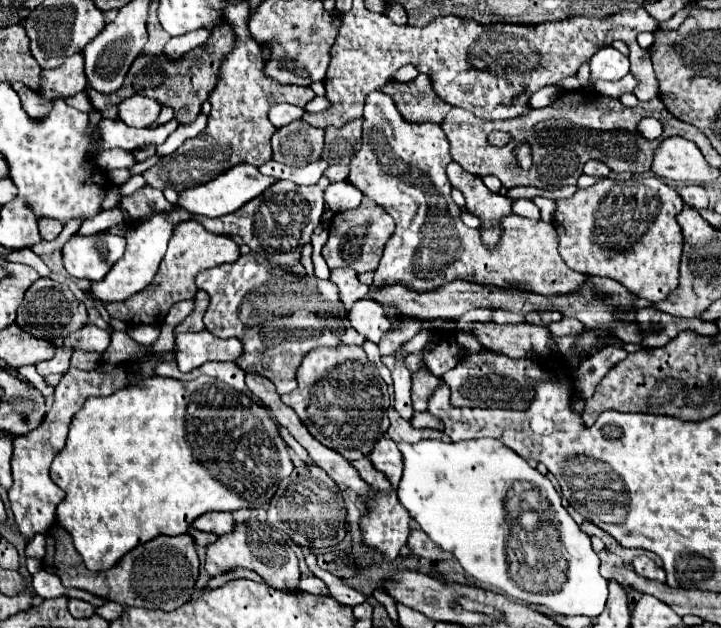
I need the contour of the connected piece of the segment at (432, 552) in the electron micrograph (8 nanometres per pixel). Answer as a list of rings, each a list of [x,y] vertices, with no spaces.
[[[413,529],[413,531],[411,531],[407,547],[409,547],[411,553],[415,553],[415,555],[419,555],[419,557],[433,559],[433,561],[451,559],[451,555],[445,553],[445,551],[441,551],[441,547],[437,547],[421,529]]]

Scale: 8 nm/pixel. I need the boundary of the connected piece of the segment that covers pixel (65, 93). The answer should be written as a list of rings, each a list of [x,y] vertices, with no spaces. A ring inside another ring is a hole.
[[[77,53],[57,69],[41,71],[41,87],[37,89],[39,95],[43,95],[47,101],[55,99],[67,99],[75,93],[81,93],[87,85],[87,77],[83,71],[83,55]]]

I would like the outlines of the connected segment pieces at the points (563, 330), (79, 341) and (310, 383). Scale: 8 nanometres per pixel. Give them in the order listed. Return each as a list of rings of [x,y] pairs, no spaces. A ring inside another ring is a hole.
[[[567,317],[563,321],[559,321],[559,323],[551,323],[549,329],[551,329],[551,333],[555,337],[561,337],[561,335],[579,335],[583,331],[583,327],[581,327],[581,323],[577,323],[577,319],[567,319]]]
[[[85,325],[79,331],[67,335],[63,339],[63,345],[73,347],[73,349],[103,353],[109,347],[109,337],[111,335],[105,329],[99,329],[97,325]]]
[[[319,347],[305,355],[297,369],[299,387],[283,395],[283,403],[295,409],[311,435],[325,447],[335,449],[347,461],[363,459],[373,443],[389,429],[387,409],[391,397],[379,369],[367,359],[363,347]]]

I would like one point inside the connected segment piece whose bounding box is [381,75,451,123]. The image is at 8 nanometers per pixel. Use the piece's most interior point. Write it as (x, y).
(416, 101)

